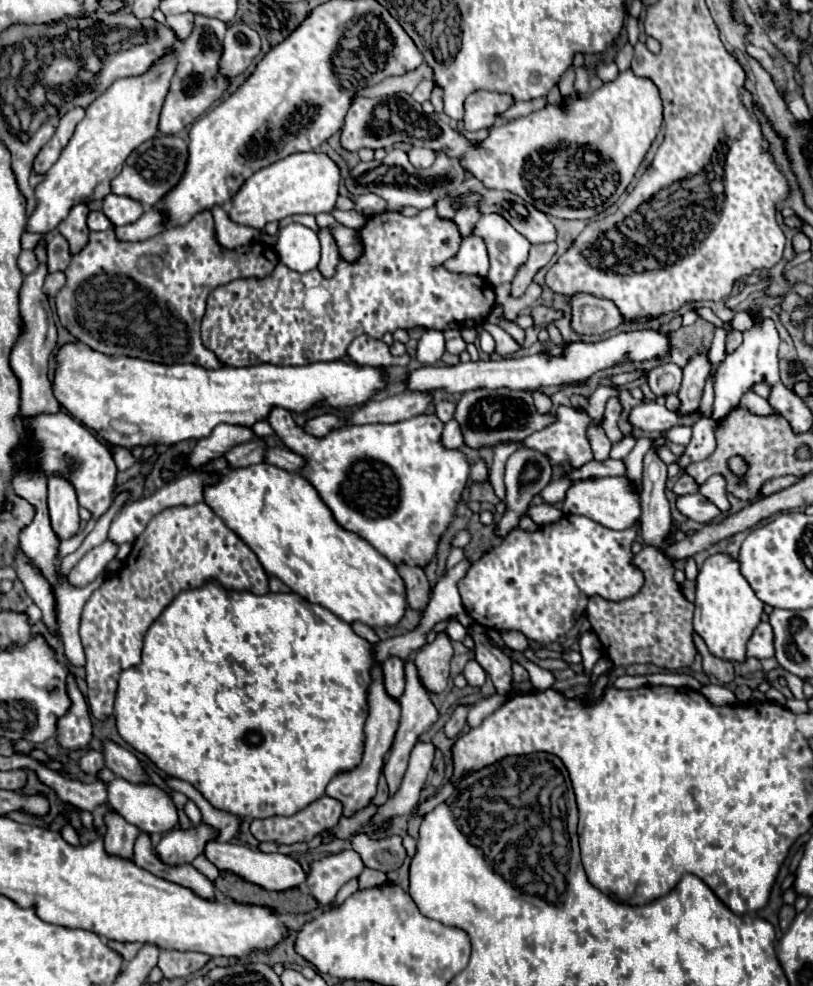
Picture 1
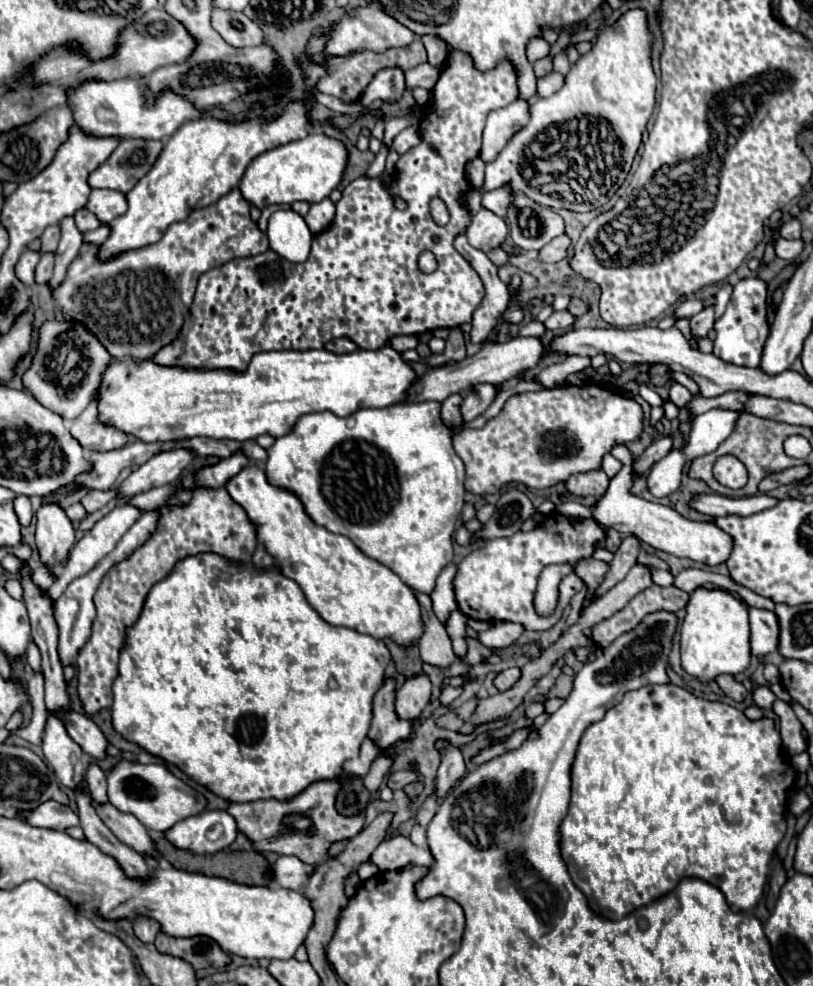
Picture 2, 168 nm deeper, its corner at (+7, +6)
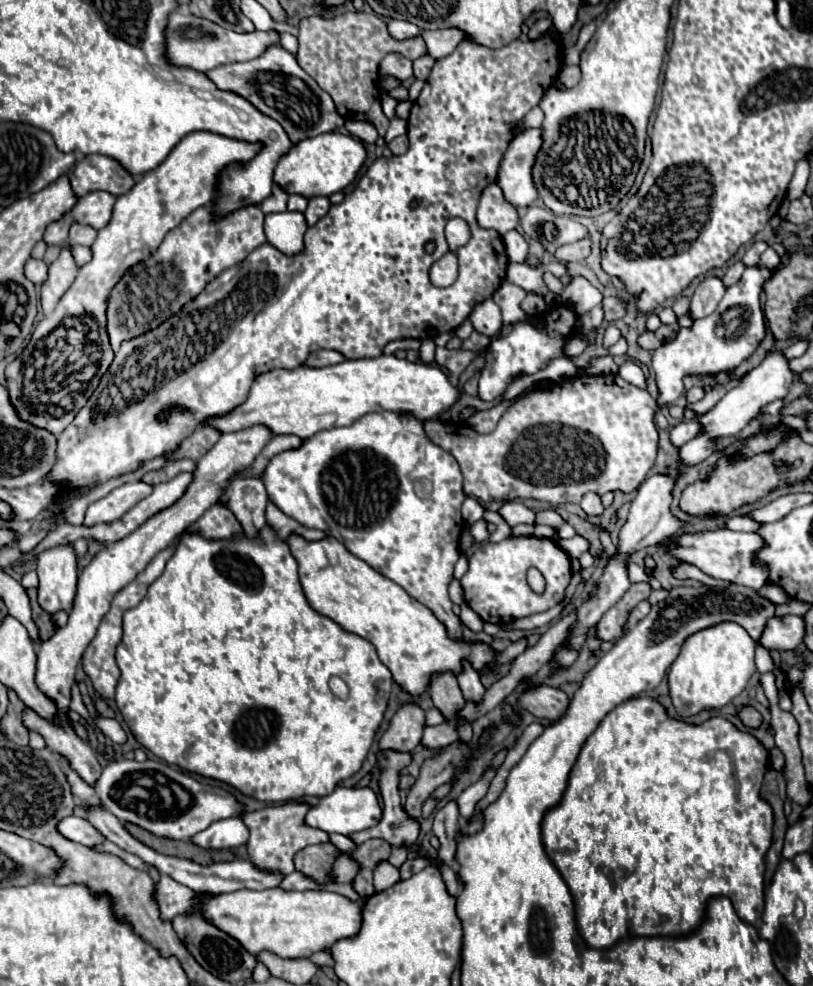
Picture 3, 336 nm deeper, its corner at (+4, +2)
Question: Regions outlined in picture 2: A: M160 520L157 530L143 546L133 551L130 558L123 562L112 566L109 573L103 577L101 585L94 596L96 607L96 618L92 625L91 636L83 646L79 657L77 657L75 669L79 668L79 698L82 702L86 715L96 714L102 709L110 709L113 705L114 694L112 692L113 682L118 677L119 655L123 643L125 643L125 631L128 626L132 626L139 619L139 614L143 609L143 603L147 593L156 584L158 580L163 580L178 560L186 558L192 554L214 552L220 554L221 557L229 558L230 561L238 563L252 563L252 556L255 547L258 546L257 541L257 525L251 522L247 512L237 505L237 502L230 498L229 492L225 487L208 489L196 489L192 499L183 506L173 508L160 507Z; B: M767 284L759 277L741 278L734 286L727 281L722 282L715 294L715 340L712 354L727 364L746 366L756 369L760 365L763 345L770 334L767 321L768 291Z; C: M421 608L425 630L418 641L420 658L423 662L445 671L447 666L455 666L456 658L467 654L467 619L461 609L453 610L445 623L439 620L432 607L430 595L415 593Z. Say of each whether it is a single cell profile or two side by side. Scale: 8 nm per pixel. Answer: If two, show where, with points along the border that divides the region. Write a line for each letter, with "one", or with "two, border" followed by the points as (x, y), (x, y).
A: one
B: two, border (733, 286), (723, 313), (716, 317)
C: two, border (444, 623), (444, 630), (450, 640), (452, 652), (456, 657)

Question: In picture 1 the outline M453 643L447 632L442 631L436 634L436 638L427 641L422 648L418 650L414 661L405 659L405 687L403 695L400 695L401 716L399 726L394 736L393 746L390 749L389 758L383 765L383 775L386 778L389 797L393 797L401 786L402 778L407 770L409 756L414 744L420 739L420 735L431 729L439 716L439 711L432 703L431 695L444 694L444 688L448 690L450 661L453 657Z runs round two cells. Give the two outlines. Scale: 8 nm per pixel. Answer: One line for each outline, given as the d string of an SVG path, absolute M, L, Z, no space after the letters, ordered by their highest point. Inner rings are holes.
M442 631L436 634L436 638L427 641L418 650L414 658L422 684L432 694L442 695L444 688L448 690L450 661L453 657L453 643L447 632Z
M405 659L404 663L405 671L405 687L403 695L400 695L401 716L399 718L399 726L394 736L393 746L390 749L389 758L383 765L383 775L386 778L389 797L393 797L398 792L401 786L402 778L407 770L409 756L414 744L420 739L420 735L426 733L431 729L433 724L439 716L439 711L432 703L432 693L425 688L420 679L416 666L412 660Z

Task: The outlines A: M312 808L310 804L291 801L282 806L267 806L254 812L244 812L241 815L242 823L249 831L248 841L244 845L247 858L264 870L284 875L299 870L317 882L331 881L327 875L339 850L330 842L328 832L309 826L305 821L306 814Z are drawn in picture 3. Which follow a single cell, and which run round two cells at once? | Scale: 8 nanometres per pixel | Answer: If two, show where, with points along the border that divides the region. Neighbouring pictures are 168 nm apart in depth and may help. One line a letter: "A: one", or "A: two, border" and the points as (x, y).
A: two, border (329, 842), (310, 844), (302, 848), (294, 856), (295, 869)

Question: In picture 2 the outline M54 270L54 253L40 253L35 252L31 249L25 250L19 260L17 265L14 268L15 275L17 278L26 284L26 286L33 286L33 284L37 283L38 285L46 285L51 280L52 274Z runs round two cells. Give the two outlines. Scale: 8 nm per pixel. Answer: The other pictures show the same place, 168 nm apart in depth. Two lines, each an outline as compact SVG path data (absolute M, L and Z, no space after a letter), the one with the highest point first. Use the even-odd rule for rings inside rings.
M31 249L25 250L14 268L17 278L26 284L26 286L33 286L35 284L35 270L40 261L40 252L35 252Z
M40 253L40 261L35 270L35 283L46 285L54 270L54 253Z

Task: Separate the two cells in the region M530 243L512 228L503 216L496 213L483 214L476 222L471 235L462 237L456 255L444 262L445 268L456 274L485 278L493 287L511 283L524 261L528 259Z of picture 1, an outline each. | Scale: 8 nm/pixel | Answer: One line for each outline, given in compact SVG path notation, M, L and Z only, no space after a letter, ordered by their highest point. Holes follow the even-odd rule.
M496 213L483 214L471 235L482 238L486 243L490 261L487 281L493 287L511 283L520 266L528 259L528 240Z
M476 235L462 237L456 255L448 258L444 266L456 274L487 279L490 261L486 243Z

